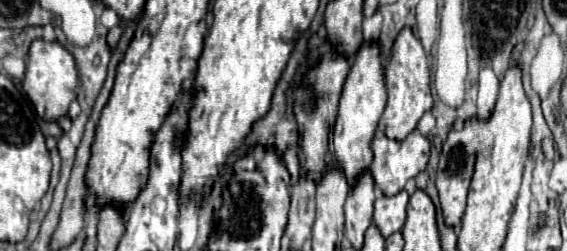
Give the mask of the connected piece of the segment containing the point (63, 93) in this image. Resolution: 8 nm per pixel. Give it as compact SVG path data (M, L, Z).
M34 40L30 44L26 78L22 86L42 120L56 122L58 118L68 114L68 106L76 98L76 84L78 84L78 72L76 72L74 56L62 44L46 42L46 40Z

